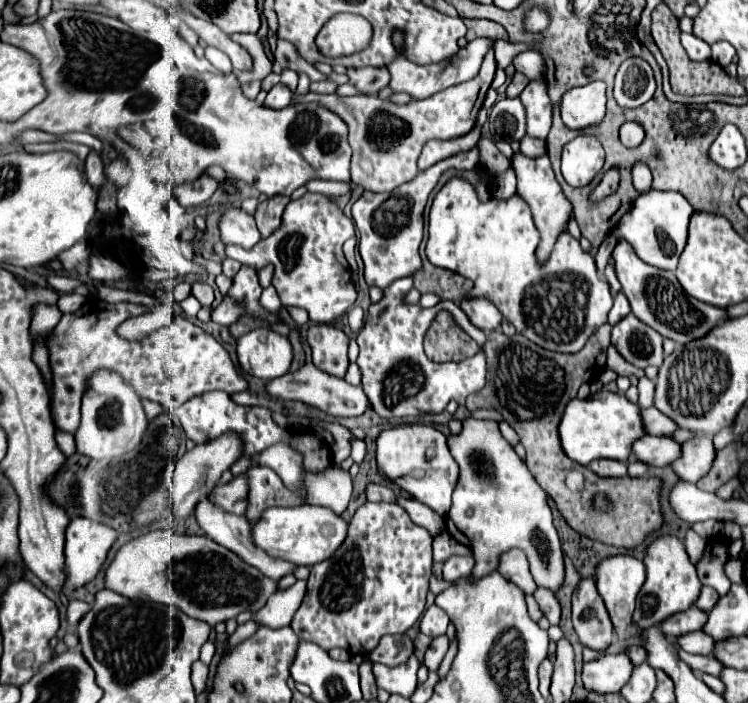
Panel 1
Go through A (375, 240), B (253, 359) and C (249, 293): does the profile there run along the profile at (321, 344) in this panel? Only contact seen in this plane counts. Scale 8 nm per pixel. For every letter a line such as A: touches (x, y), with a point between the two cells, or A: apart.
A: apart
B: apart
C: apart

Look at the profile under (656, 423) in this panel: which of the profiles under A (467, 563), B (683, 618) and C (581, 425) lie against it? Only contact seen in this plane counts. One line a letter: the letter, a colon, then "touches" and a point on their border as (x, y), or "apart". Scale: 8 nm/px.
A: apart
B: apart
C: touches (641, 421)

